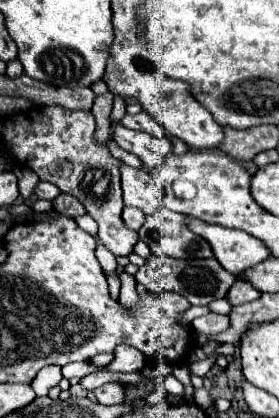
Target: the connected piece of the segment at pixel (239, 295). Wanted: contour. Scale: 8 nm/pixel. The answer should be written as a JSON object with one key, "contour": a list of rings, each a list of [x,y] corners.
{"contour":[[[237,278],[235,284],[231,286],[227,298],[231,300],[233,306],[239,306],[239,304],[245,304],[245,302],[251,302],[251,300],[257,300],[261,296],[261,292],[257,288],[253,288],[251,282],[247,282],[245,278]]]}

